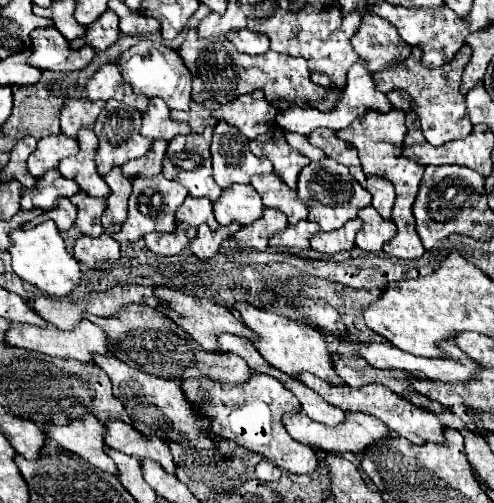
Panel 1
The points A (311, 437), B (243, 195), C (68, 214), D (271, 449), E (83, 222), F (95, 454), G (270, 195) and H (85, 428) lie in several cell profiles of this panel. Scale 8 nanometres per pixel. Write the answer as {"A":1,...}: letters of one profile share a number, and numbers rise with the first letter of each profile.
{"A":1,"B":2,"C":3,"D":4,"E":5,"F":6,"G":7,"H":6}

